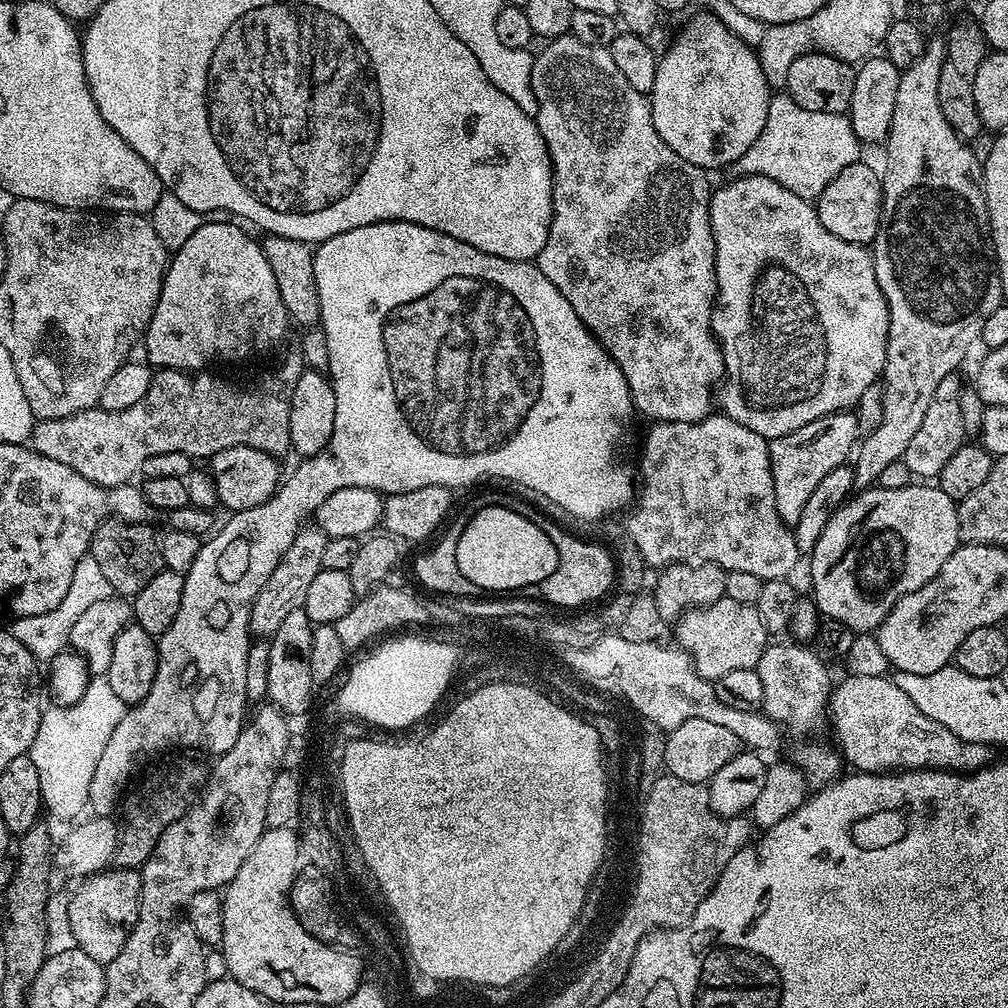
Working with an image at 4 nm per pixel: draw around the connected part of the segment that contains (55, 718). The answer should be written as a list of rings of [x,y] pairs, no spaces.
[[[107,675],[92,676],[86,694],[70,706],[48,706],[40,713],[38,734],[34,734],[31,757],[38,770],[40,784],[90,784],[98,758],[114,734],[114,726],[122,722],[126,705],[114,694]]]

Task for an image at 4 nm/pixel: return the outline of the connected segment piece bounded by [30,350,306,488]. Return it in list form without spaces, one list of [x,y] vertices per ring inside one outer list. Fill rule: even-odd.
[[[296,350],[289,354],[288,364],[253,384],[235,384],[211,376],[208,370],[192,375],[166,368],[153,375],[150,390],[130,410],[105,412],[94,407],[66,418],[36,420],[30,447],[46,458],[54,458],[54,462],[62,462],[62,466],[70,466],[70,470],[78,470],[82,478],[103,488],[129,483],[132,475],[140,472],[142,462],[154,458],[154,454],[177,452],[210,458],[230,446],[254,446],[254,450],[280,458],[292,447],[290,402],[294,386],[305,370],[304,359]]]

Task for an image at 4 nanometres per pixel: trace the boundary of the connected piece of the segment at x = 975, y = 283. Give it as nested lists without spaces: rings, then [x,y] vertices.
[[[929,39],[924,46],[924,53],[908,68],[903,69],[898,82],[898,95],[894,101],[894,114],[892,124],[888,127],[888,157],[884,160],[884,172],[882,168],[882,187],[884,189],[884,209],[880,211],[880,229],[876,239],[870,245],[872,261],[874,262],[874,274],[878,278],[878,286],[888,303],[888,341],[886,342],[886,362],[884,363],[884,397],[882,398],[882,423],[878,430],[863,437],[859,441],[858,451],[855,453],[852,473],[856,479],[856,488],[863,490],[876,484],[878,474],[882,474],[885,466],[890,462],[903,460],[906,454],[906,446],[914,439],[918,426],[922,426],[922,417],[930,407],[930,398],[934,398],[934,389],[942,378],[953,375],[956,367],[968,356],[968,351],[975,345],[982,334],[982,326],[986,326],[986,318],[994,314],[1002,306],[1005,299],[1000,285],[1000,271],[996,265],[996,251],[992,245],[992,227],[988,224],[988,203],[984,197],[984,182],[982,179],[982,160],[978,155],[971,152],[969,145],[961,140],[960,135],[953,130],[950,122],[946,122],[946,114],[942,114],[942,106],[938,106],[938,78],[942,74],[942,62],[944,61],[945,41]]]

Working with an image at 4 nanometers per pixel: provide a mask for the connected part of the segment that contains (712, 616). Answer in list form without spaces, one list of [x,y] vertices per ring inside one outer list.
[[[722,599],[704,608],[689,608],[674,624],[675,643],[692,657],[692,664],[704,680],[713,682],[730,670],[755,668],[770,643],[770,633],[762,626],[755,604]]]

